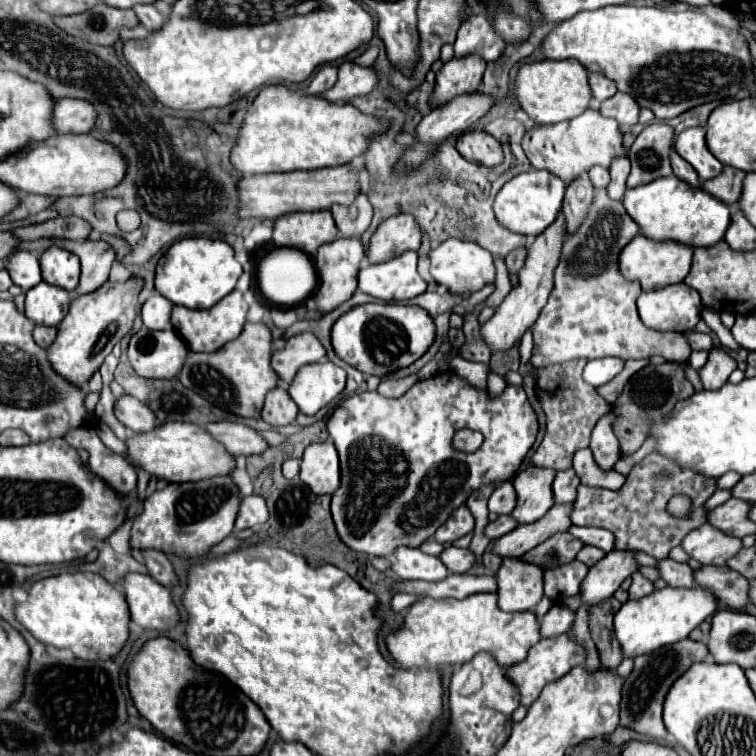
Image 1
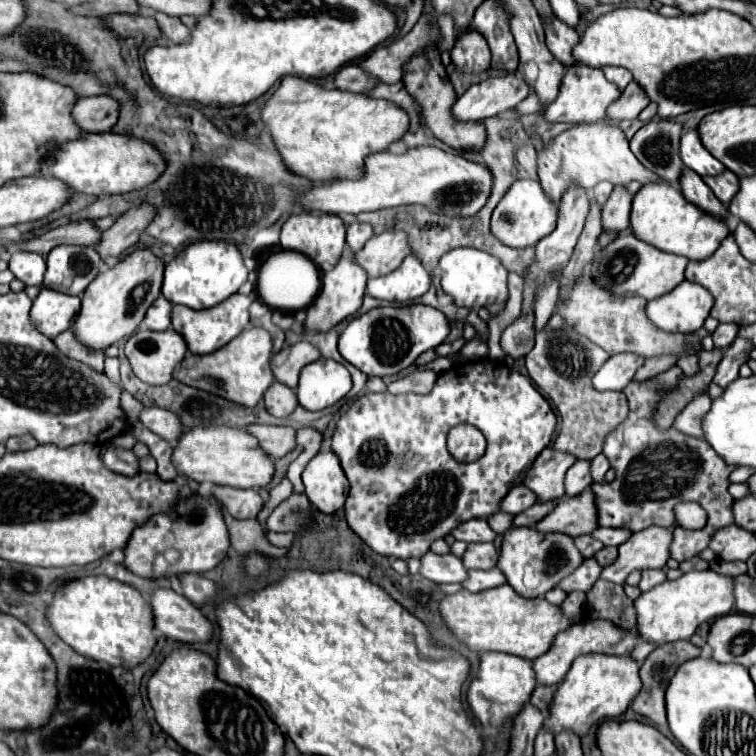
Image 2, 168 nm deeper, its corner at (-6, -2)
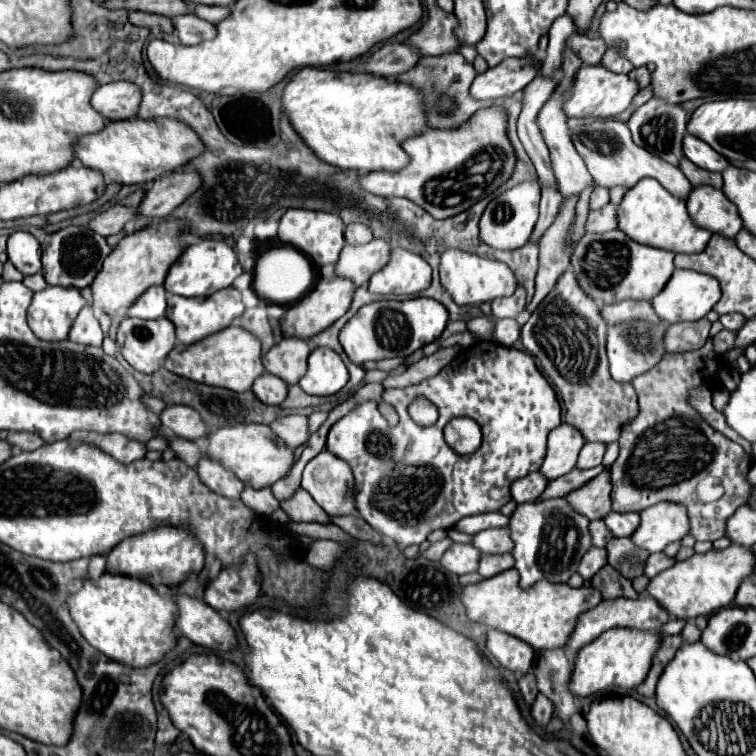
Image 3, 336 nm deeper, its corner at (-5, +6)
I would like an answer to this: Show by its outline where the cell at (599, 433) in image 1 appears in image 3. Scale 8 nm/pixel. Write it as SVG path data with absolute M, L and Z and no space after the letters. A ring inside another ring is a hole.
M712 338L704 348L684 354L664 354L664 358L646 374L632 380L638 392L640 414L624 426L620 436L620 456L612 464L612 510L614 512L642 512L656 502L680 502L688 508L696 540L714 542L726 536L726 520L738 506L748 502L752 484L746 480L752 460L744 448L720 432L716 432L688 402L690 390L714 382L720 384L720 372L726 368L712 348ZM706 476L718 478L724 486L722 498L702 502L698 484Z

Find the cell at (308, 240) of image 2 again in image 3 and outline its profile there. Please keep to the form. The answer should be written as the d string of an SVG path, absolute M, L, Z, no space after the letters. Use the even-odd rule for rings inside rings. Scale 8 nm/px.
M290 208L280 218L278 226L278 238L286 244L296 246L304 254L308 254L316 266L324 264L336 264L340 258L340 252L344 248L344 222L336 214L328 212L314 212L314 210L302 210L302 208Z

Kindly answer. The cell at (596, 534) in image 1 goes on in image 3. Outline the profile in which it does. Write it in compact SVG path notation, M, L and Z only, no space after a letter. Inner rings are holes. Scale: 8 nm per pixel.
M610 512L604 518L606 526L612 530L614 536L632 536L634 530L640 526L640 514L638 512Z

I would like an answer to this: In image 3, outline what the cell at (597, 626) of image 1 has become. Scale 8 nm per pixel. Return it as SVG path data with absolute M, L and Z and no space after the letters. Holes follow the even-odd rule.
M608 564L594 574L592 586L602 592L604 600L612 600L612 598L618 598L618 596L626 596L626 598L638 596L638 592L632 588L632 582L628 578L620 576L620 572L616 572Z

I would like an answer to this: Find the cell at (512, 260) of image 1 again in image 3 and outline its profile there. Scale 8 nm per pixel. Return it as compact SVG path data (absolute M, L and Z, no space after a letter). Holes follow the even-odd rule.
M522 286L508 298L496 298L492 302L492 314L496 318L516 318L516 314L526 306L526 290Z

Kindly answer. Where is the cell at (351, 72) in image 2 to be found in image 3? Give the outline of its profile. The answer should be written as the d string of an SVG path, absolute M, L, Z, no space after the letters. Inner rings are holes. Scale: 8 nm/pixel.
M384 44L380 50L376 50L364 64L364 72L376 74L376 76L398 76L402 72L408 72L422 56L416 52L416 48L406 44Z

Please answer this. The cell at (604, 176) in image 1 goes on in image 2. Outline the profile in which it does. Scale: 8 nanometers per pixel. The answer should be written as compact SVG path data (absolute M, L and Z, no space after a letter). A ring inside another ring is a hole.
M601 182L601 184L597 184L597 186L593 188L593 198L597 200L597 204L603 206L605 200L609 198L611 190L613 190L613 184L609 184L609 182Z

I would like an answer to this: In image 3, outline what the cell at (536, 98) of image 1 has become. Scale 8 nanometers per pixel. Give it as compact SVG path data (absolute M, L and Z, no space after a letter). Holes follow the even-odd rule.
M600 64L598 66L582 66L580 72L576 74L572 94L564 104L564 112L574 118L614 118L630 106L630 102L638 94L638 90L640 90L640 86L636 84L636 80L628 78L626 74L608 72Z

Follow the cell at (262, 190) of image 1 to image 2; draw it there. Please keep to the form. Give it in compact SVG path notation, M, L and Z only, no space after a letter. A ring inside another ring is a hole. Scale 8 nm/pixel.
M433 146L411 148L405 154L377 152L365 158L363 178L333 180L311 186L299 196L299 204L309 212L325 214L361 214L369 210L421 204L431 212L447 216L473 216L483 208L491 192L491 172L457 154L443 152Z

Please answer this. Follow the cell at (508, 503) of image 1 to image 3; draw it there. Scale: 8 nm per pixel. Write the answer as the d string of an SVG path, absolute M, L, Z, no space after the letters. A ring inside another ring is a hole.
M532 472L512 484L512 498L518 504L536 502L546 486L548 486L548 480L544 480L544 476L540 472Z

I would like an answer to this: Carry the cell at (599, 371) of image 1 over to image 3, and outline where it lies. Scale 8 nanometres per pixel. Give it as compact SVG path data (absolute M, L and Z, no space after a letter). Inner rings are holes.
M632 320L632 324L618 324L608 328L608 360L610 360L610 374L618 382L630 382L636 376L648 372L654 368L662 356L666 354L664 350L664 332L666 324L644 324L644 320Z

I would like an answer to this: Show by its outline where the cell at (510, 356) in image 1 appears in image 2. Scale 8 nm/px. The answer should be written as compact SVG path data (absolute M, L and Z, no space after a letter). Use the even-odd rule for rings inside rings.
M531 314L527 320L523 318L523 322L509 324L509 328L501 334L501 348L507 356L517 360L527 356L527 352L531 352L533 340L535 332L533 332L533 314Z

